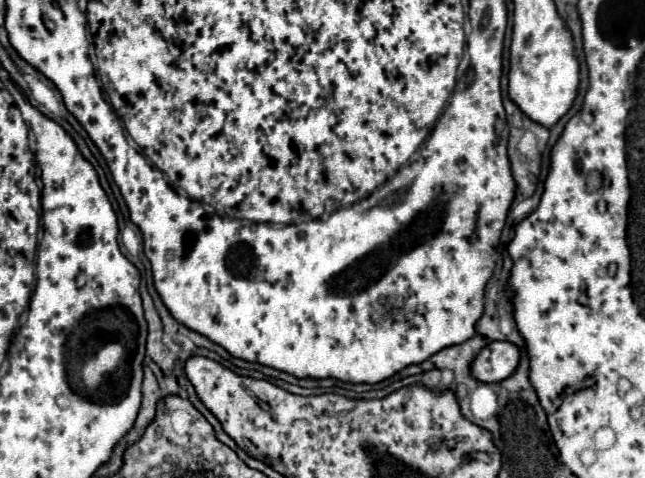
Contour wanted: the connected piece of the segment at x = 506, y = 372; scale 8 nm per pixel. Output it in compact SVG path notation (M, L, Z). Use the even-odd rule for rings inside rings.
M491 341L471 363L471 375L481 383L499 383L509 377L519 361L519 349L509 341Z

